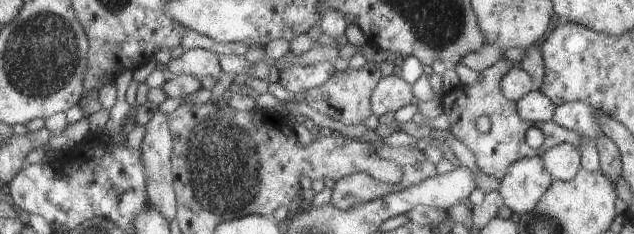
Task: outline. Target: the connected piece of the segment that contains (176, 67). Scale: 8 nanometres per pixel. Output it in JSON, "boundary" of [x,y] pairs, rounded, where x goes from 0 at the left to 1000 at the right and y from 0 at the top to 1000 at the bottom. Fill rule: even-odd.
{"boundary":[[[298,205],[284,244],[267,256],[262,286],[274,325],[295,321],[314,338],[322,321],[341,329],[349,299],[342,239],[319,205]]]}

